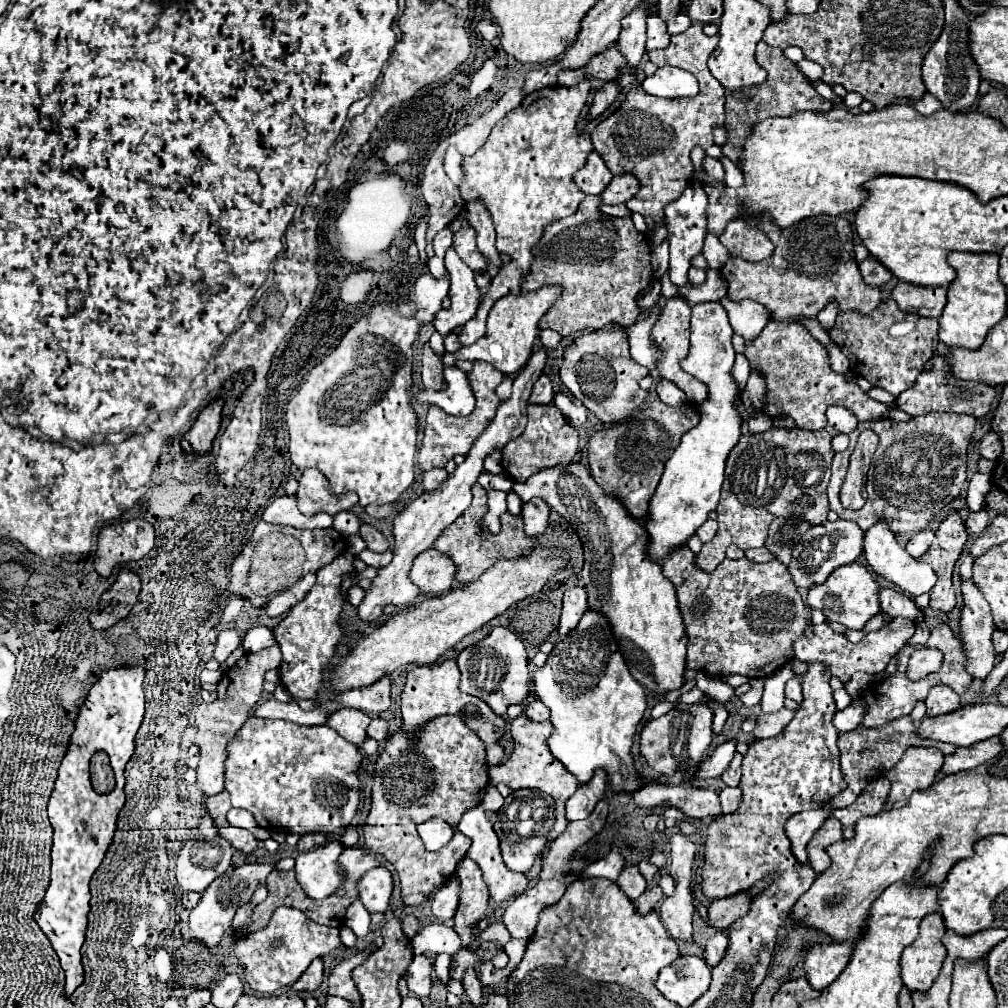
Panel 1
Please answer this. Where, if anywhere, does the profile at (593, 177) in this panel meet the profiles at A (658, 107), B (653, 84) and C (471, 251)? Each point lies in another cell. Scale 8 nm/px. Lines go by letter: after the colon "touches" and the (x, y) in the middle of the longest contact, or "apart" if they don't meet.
A: touches (604, 162)
B: apart
C: apart

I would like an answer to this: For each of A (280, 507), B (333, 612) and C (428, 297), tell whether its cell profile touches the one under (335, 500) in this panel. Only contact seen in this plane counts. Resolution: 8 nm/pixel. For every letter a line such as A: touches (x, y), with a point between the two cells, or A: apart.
A: touches (309, 515)
B: apart
C: touches (329, 483)

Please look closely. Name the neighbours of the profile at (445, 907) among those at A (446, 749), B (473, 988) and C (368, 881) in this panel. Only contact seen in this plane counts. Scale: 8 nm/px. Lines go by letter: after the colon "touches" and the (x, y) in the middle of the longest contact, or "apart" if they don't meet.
A: touches (445, 882)
B: apart
C: apart

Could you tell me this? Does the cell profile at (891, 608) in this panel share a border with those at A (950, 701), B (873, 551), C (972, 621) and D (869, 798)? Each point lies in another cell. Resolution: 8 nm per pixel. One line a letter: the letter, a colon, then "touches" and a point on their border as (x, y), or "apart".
A: apart
B: touches (906, 594)
C: apart
D: apart

